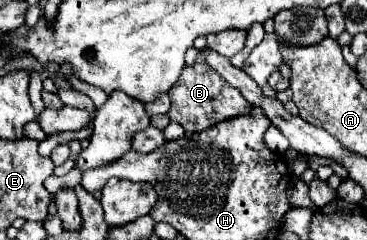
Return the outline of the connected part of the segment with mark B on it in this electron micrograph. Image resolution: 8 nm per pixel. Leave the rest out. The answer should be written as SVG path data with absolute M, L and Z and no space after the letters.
M198 54L196 62L192 66L184 66L178 82L170 88L168 96L172 100L172 106L168 110L170 120L182 124L188 134L206 130L208 126L212 126L224 118L234 118L238 114L246 114L250 110L250 104L246 102L246 98L242 98L242 94L238 94L238 90L234 90L234 86L230 86L224 78L214 74L214 70L210 70L210 66L206 66L202 62L202 54Z

